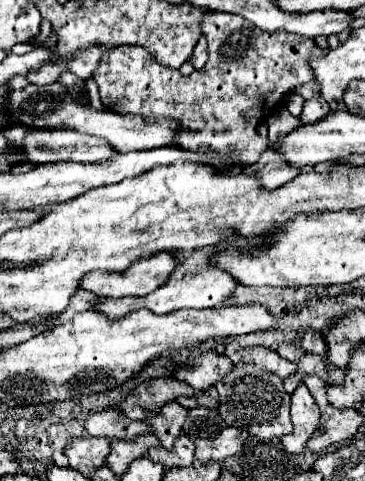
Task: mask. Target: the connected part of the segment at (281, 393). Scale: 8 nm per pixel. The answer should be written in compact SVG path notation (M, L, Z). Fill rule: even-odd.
M238 362L216 384L216 390L218 390L218 410L226 424L246 428L260 440L270 440L292 432L290 394L284 390L282 380L278 380L274 372L266 372L264 368L258 368L254 362Z

